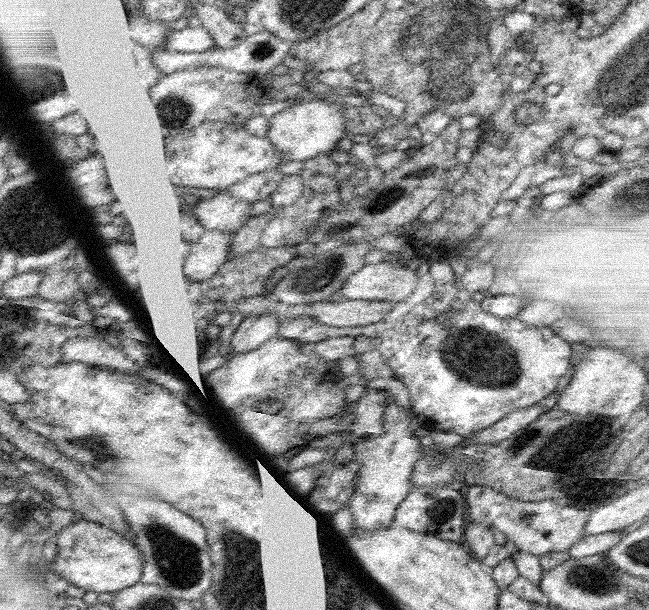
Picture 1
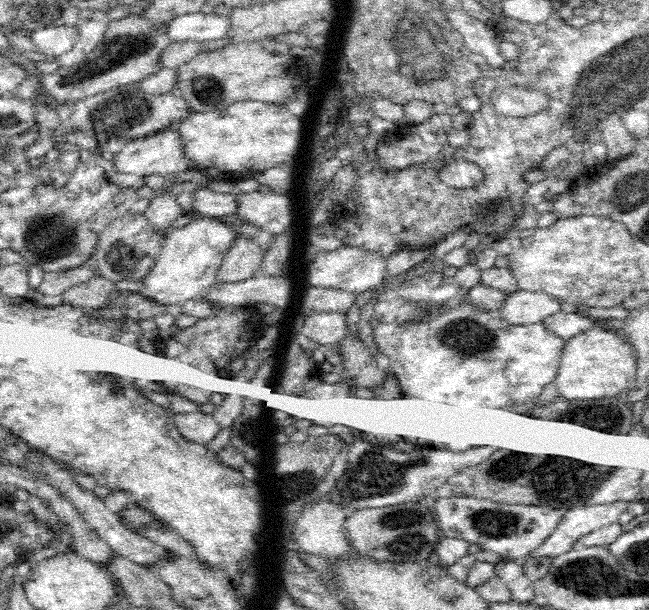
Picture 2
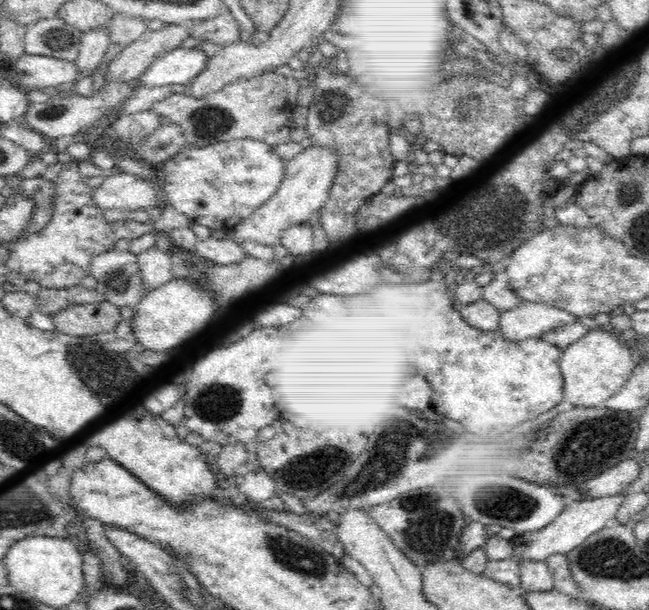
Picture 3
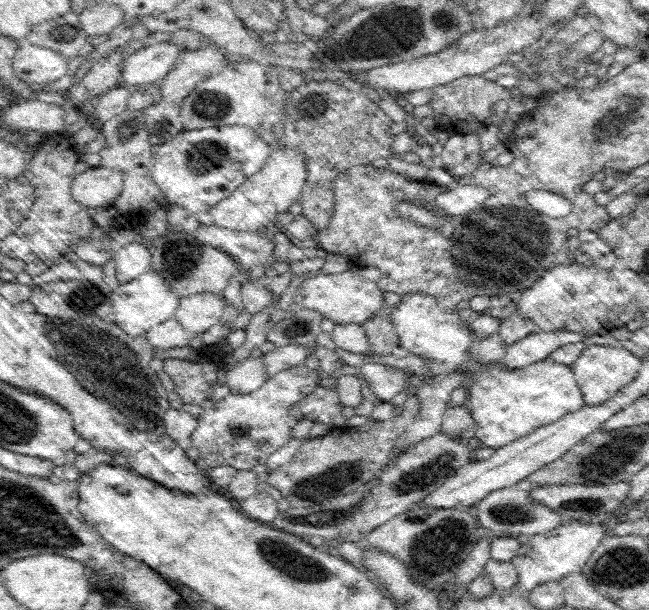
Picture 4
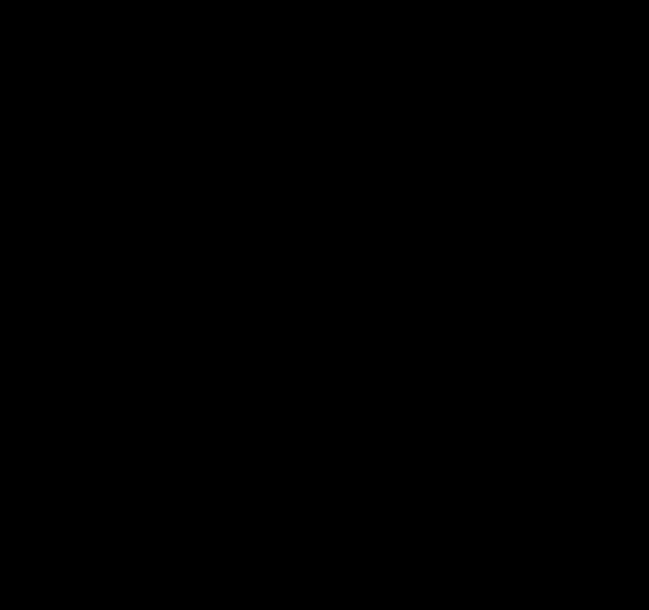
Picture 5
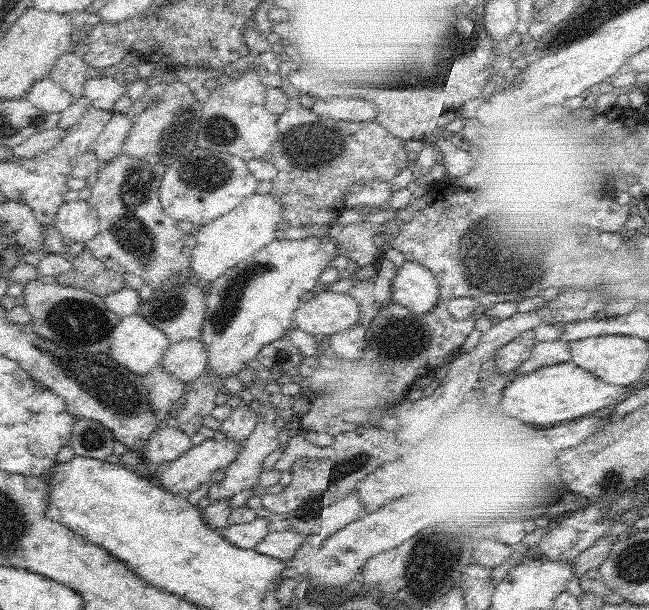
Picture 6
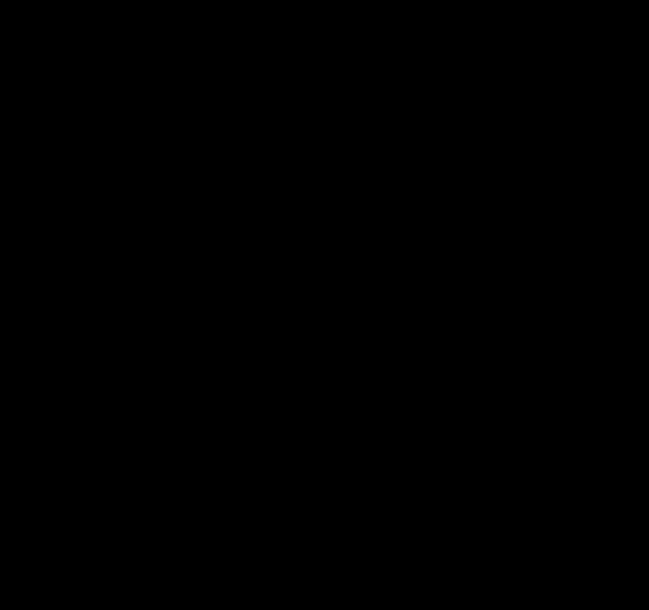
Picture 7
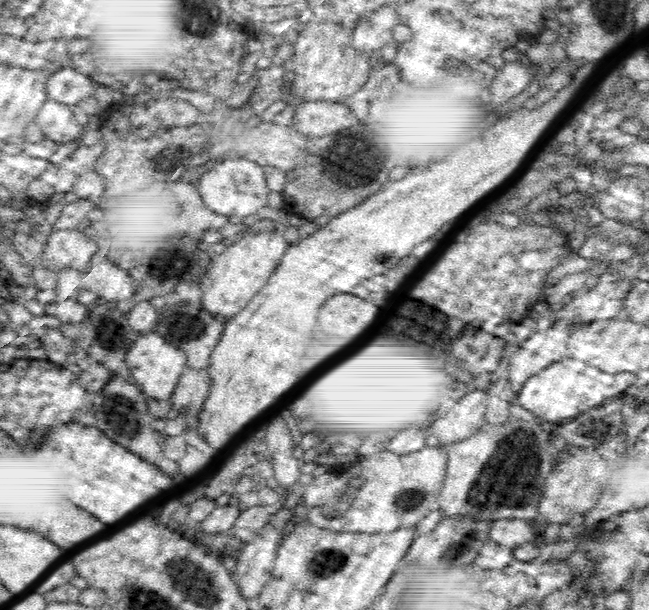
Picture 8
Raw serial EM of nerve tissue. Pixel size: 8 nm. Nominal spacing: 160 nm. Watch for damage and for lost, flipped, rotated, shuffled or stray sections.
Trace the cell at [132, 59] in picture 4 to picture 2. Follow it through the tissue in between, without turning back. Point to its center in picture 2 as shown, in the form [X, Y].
[198, 28]

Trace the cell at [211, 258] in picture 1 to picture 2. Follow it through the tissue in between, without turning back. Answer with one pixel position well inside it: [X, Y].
[243, 262]

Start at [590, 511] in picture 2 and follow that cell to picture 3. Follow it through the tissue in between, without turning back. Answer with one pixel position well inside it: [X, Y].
[572, 528]

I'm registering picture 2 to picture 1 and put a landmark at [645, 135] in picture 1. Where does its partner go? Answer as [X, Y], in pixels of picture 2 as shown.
[639, 123]

